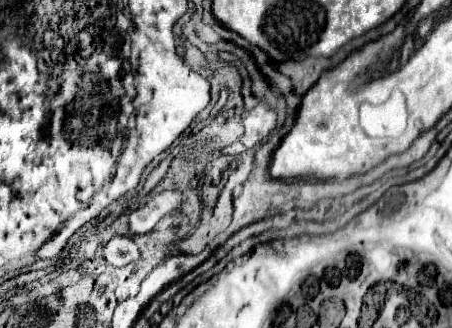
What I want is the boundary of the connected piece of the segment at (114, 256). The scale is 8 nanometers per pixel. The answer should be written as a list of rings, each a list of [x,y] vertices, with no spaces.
[[[115,235],[103,247],[103,255],[115,267],[123,267],[127,263],[141,259],[141,251],[139,251],[139,247],[131,235]]]

